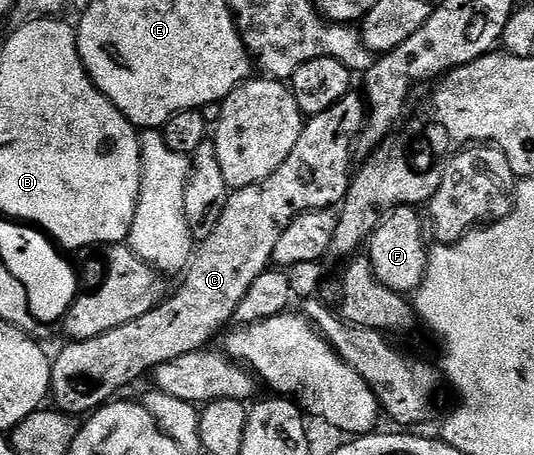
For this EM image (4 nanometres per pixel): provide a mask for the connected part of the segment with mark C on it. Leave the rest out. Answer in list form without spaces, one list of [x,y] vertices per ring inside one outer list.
[[[355,92],[347,93],[327,111],[308,117],[297,144],[293,144],[293,152],[289,152],[285,164],[281,164],[281,168],[277,168],[273,176],[257,184],[249,184],[240,190],[230,191],[221,218],[217,220],[213,232],[198,243],[199,251],[196,252],[192,262],[190,259],[182,275],[183,283],[180,284],[176,294],[174,291],[163,299],[160,306],[153,308],[153,312],[141,316],[136,322],[121,324],[121,328],[101,332],[101,336],[93,336],[89,340],[68,341],[67,347],[59,355],[54,355],[51,363],[50,397],[53,400],[55,398],[54,405],[62,413],[72,416],[90,415],[100,406],[106,406],[118,395],[115,394],[118,390],[125,389],[142,374],[150,375],[155,367],[169,360],[177,360],[177,356],[189,356],[189,352],[210,347],[219,330],[226,331],[232,325],[238,305],[245,300],[249,288],[252,288],[253,282],[272,265],[273,248],[277,248],[281,232],[285,232],[285,228],[289,228],[289,224],[297,216],[310,210],[338,207],[346,196],[353,177],[353,165],[351,166],[353,147],[363,131],[368,116],[368,107],[364,99],[359,94],[358,98],[355,94]]]

